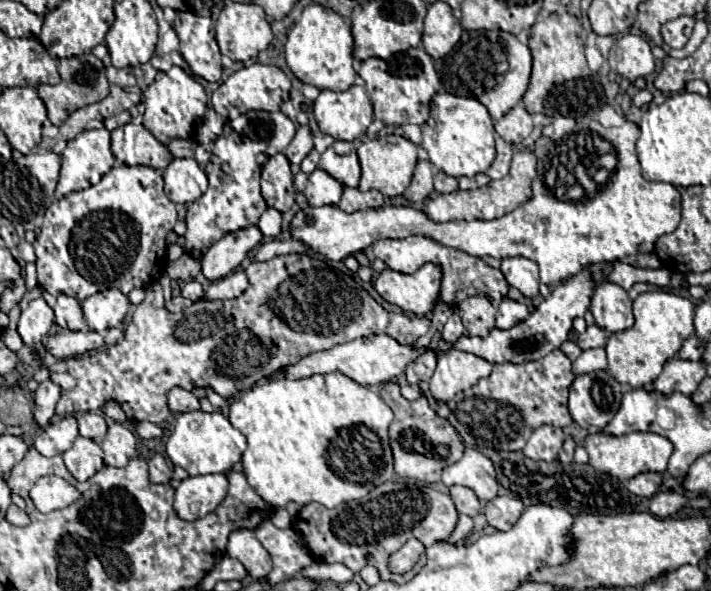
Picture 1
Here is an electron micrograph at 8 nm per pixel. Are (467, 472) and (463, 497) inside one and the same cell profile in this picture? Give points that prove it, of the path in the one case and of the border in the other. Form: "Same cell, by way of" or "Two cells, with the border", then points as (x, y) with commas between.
Two cells, with the border (446, 489), (454, 485), (466, 486), (467, 488), (473, 490), (473, 492), (475, 492), (478, 498)

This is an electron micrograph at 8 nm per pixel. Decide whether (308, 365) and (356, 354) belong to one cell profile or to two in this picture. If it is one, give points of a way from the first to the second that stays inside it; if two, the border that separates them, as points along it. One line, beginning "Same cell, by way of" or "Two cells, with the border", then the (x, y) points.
Same cell, by way of (332, 360)

